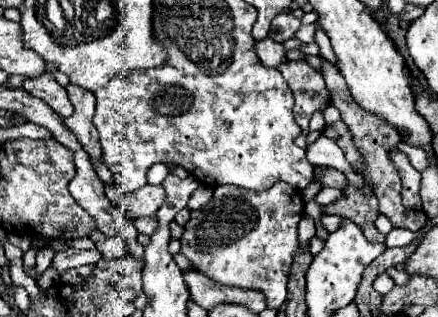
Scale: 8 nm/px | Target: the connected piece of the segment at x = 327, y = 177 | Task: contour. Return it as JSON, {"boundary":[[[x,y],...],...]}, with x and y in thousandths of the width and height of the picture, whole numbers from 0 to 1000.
{"boundary":[[[717,527],[717,565],[726,565],[735,590],[772,590],[772,596],[781,596],[795,577],[790,552],[767,539],[763,527]]]}

